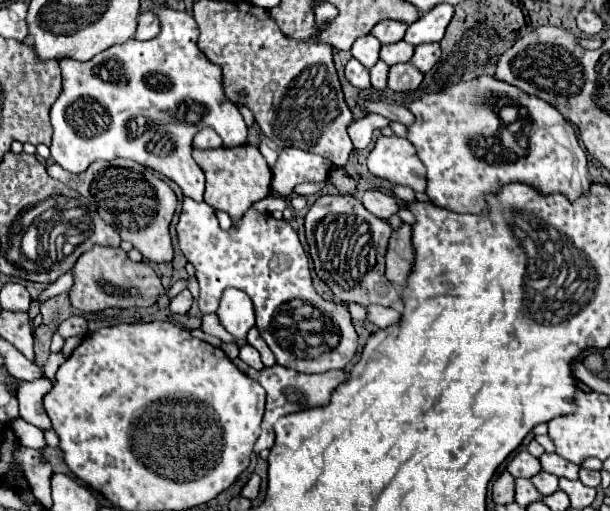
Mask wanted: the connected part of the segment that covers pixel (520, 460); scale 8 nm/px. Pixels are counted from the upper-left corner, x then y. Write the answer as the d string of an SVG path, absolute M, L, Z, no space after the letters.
M520 452L508 464L508 472L514 478L532 478L532 476L536 476L540 472L540 460L534 458L528 452Z

